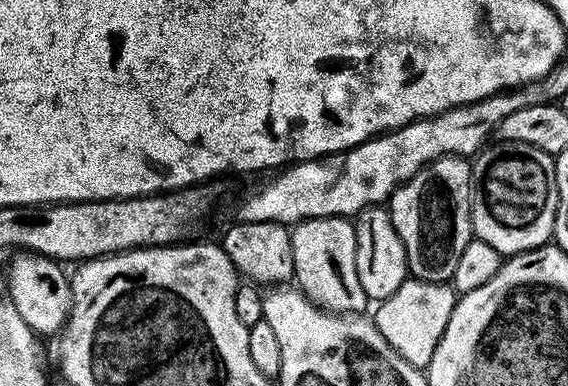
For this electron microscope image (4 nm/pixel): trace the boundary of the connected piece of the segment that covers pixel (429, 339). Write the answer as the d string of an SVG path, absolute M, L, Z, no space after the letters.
M408 278L395 294L376 305L377 313L372 313L371 319L379 334L408 364L425 370L443 338L443 330L447 330L447 322L451 322L451 310L455 310L458 299L458 293L448 283Z

